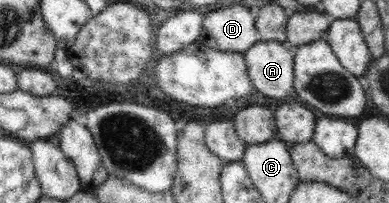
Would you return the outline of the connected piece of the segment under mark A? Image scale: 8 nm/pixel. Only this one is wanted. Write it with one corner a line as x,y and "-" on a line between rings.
261,40
243,54
253,87
262,95
289,97
294,81
292,52
282,42

